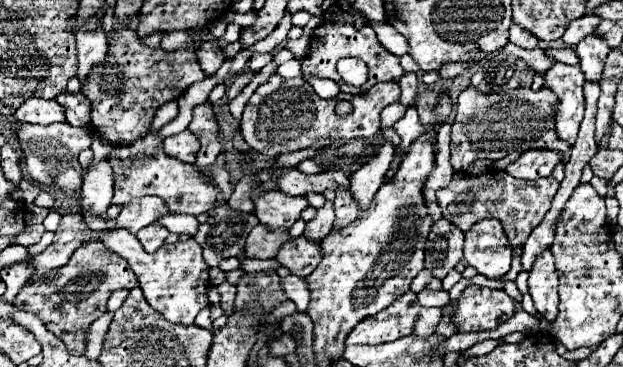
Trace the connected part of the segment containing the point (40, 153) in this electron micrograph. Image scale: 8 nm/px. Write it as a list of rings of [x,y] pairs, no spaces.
[[[24,123],[18,131],[18,139],[22,141],[22,151],[26,159],[28,175],[40,185],[56,185],[70,195],[80,195],[82,183],[82,167],[78,163],[78,153],[92,143],[92,135],[88,135],[80,127],[72,127],[68,123],[52,123],[52,125],[30,125]]]

